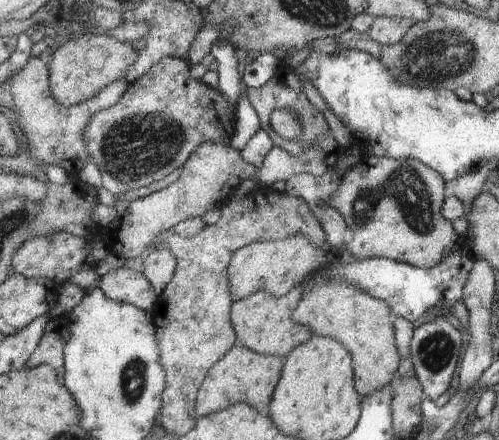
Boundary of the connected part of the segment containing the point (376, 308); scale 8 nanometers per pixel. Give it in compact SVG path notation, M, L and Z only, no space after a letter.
M343 280L325 282L303 299L294 319L301 326L309 326L314 336L335 338L339 344L347 347L354 363L354 383L361 396L383 390L395 377L400 354L394 337L393 311L383 300L373 298Z

